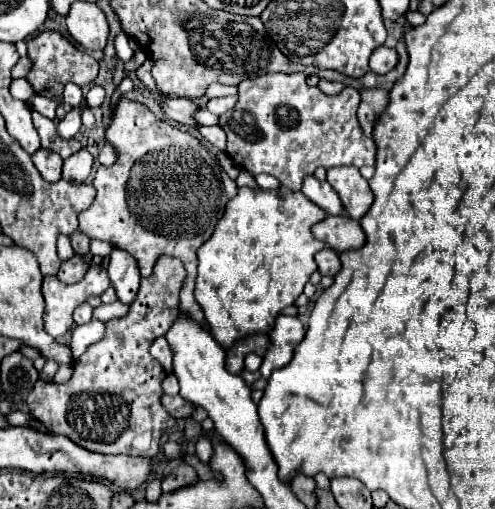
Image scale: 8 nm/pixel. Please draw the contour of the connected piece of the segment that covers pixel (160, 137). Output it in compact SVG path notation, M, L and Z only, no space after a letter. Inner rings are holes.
M121 97L115 105L107 129L107 143L115 149L117 161L111 167L97 169L93 179L97 197L93 205L81 213L79 231L89 239L107 241L131 253L141 277L151 275L161 255L179 259L187 271L179 309L205 325L201 307L193 297L197 249L215 231L225 205L237 195L235 181L229 179L217 157L199 137L157 119L145 105L127 97Z

